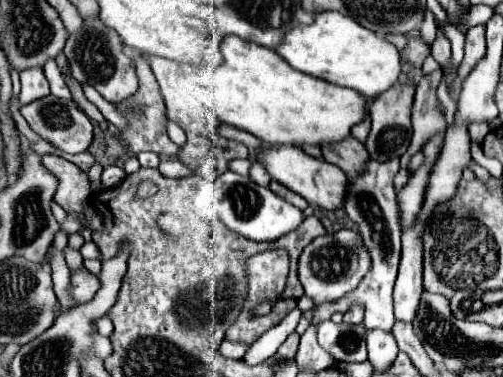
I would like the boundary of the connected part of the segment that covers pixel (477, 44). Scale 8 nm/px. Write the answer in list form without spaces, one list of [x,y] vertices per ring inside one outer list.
[[[477,25],[468,29],[466,33],[466,49],[464,49],[464,59],[458,67],[458,79],[454,81],[452,85],[452,97],[458,99],[458,93],[460,93],[460,83],[462,79],[472,71],[472,67],[484,57],[486,53],[486,39],[485,39],[485,26]]]

